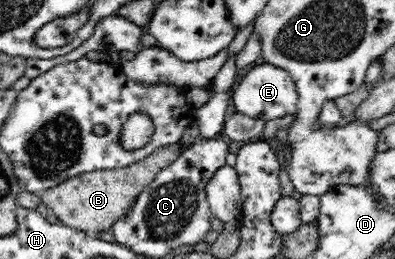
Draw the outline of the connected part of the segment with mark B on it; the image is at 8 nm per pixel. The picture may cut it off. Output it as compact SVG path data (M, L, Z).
M176 143L158 148L142 161L123 168L81 173L57 187L40 192L38 196L47 208L54 211L60 223L93 234L106 231L131 208L138 195L154 181L156 174L178 159L183 152L179 150L179 145L180 143Z

